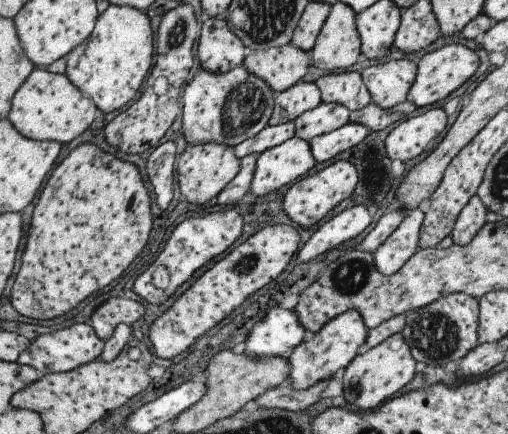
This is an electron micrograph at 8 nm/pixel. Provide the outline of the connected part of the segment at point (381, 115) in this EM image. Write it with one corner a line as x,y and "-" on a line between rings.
408,100
388,109
382,109
372,102
361,110
351,112
350,122
365,125
372,132
379,132
402,119
407,120
416,108
417,105

